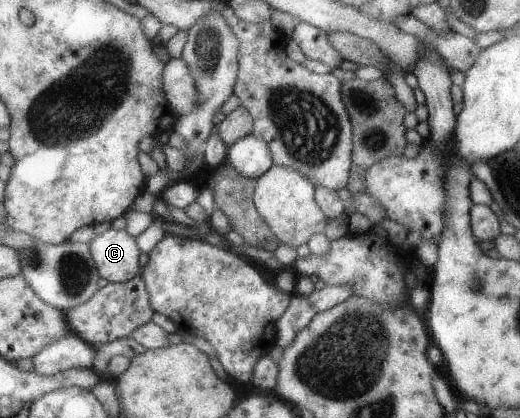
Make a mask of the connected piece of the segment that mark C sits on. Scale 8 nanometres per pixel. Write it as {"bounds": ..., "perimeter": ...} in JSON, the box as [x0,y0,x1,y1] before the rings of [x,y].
{"bounds":[86,228,139,283],"perimeter":[[[109,228],[86,242],[90,258],[100,278],[109,283],[124,283],[139,273],[138,250],[134,237],[125,230]]]}

